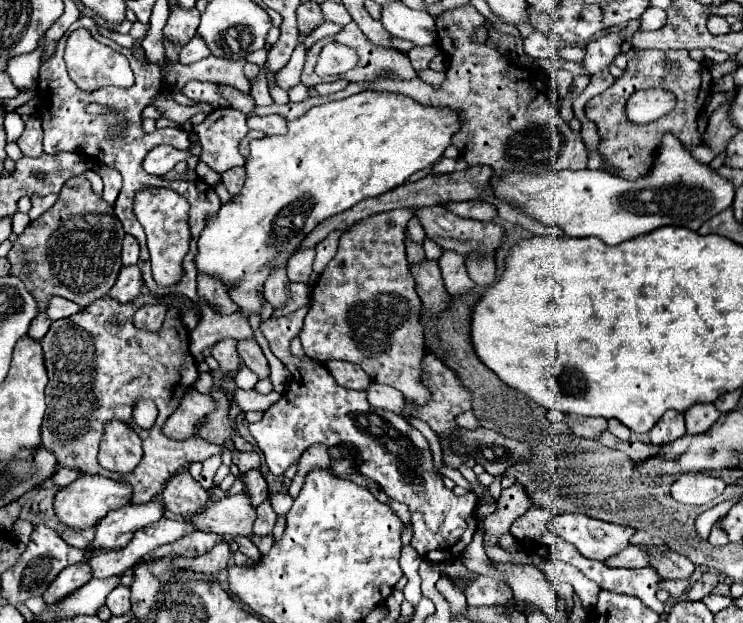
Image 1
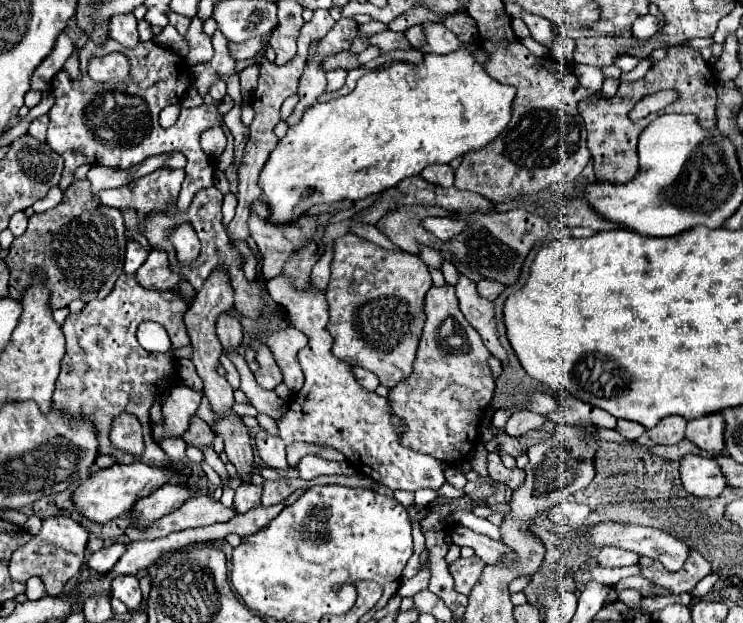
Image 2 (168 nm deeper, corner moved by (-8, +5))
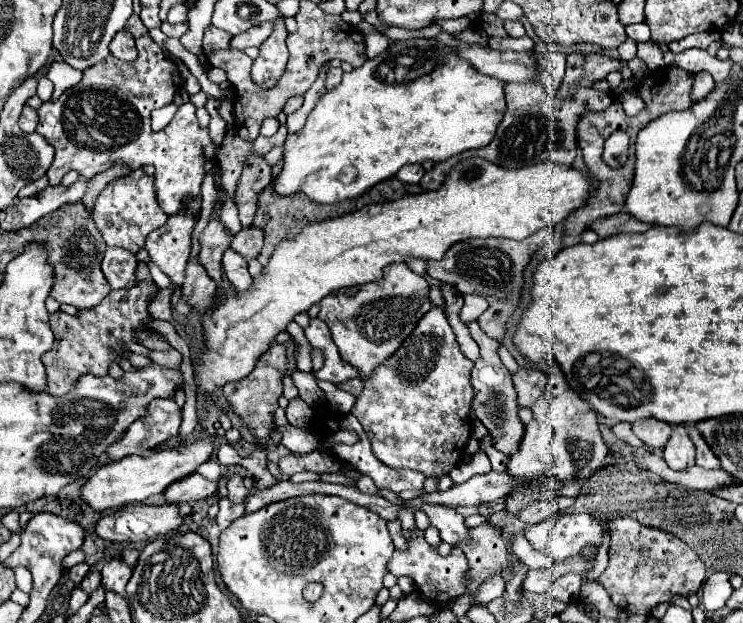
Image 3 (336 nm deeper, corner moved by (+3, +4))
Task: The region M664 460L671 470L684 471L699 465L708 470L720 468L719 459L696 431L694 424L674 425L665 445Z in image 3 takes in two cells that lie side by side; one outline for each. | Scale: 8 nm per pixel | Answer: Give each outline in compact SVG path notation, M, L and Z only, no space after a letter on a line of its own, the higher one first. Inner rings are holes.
M682 424L687 431L689 438L693 441L696 449L696 465L708 470L720 468L719 459L713 454L709 445L701 437L701 432L696 431L694 424Z
M674 425L665 445L664 460L671 470L684 471L696 465L696 449L682 425Z

